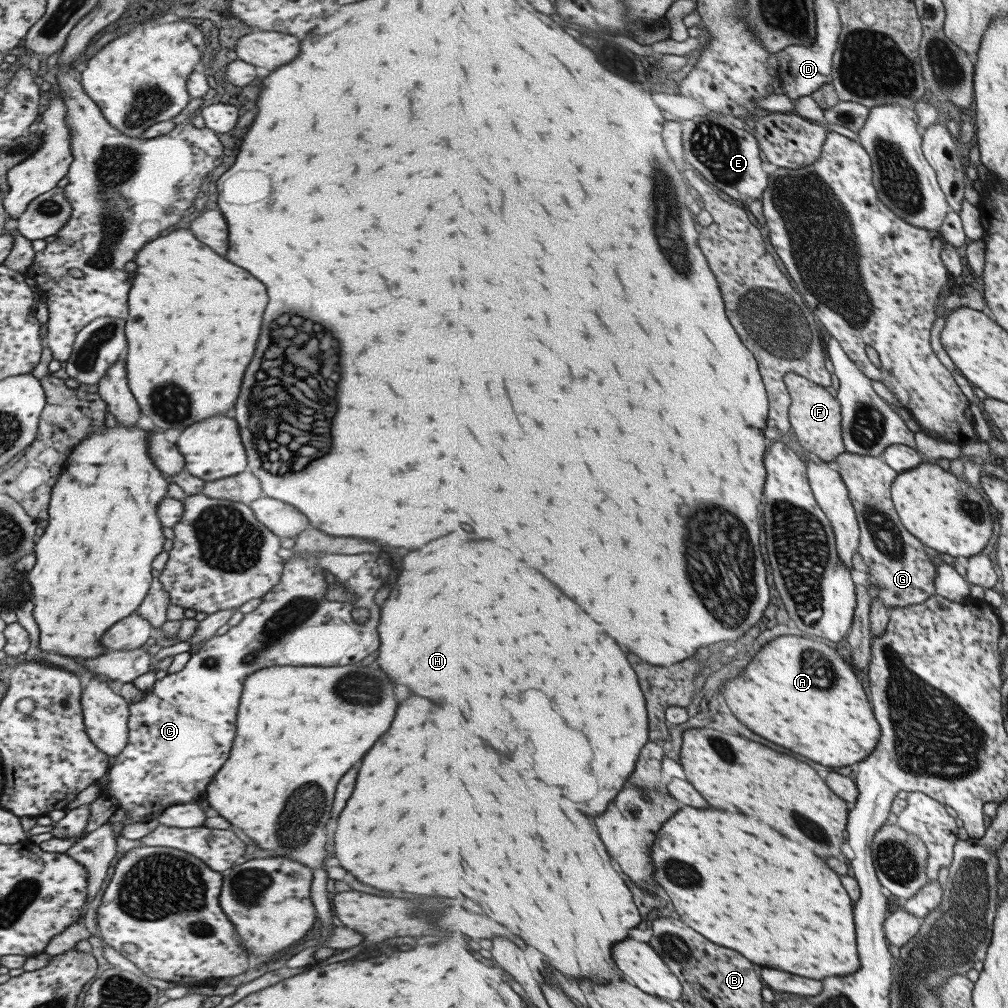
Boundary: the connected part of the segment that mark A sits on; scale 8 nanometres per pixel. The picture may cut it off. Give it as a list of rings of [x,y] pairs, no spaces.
[[[804,634],[779,636],[767,644],[747,666],[745,674],[727,684],[727,702],[735,712],[733,715],[755,734],[795,750],[823,766],[841,768],[863,762],[877,748],[882,737],[881,726],[875,720],[869,696],[853,672],[853,666],[845,662],[835,648],[809,638],[813,637]]]

